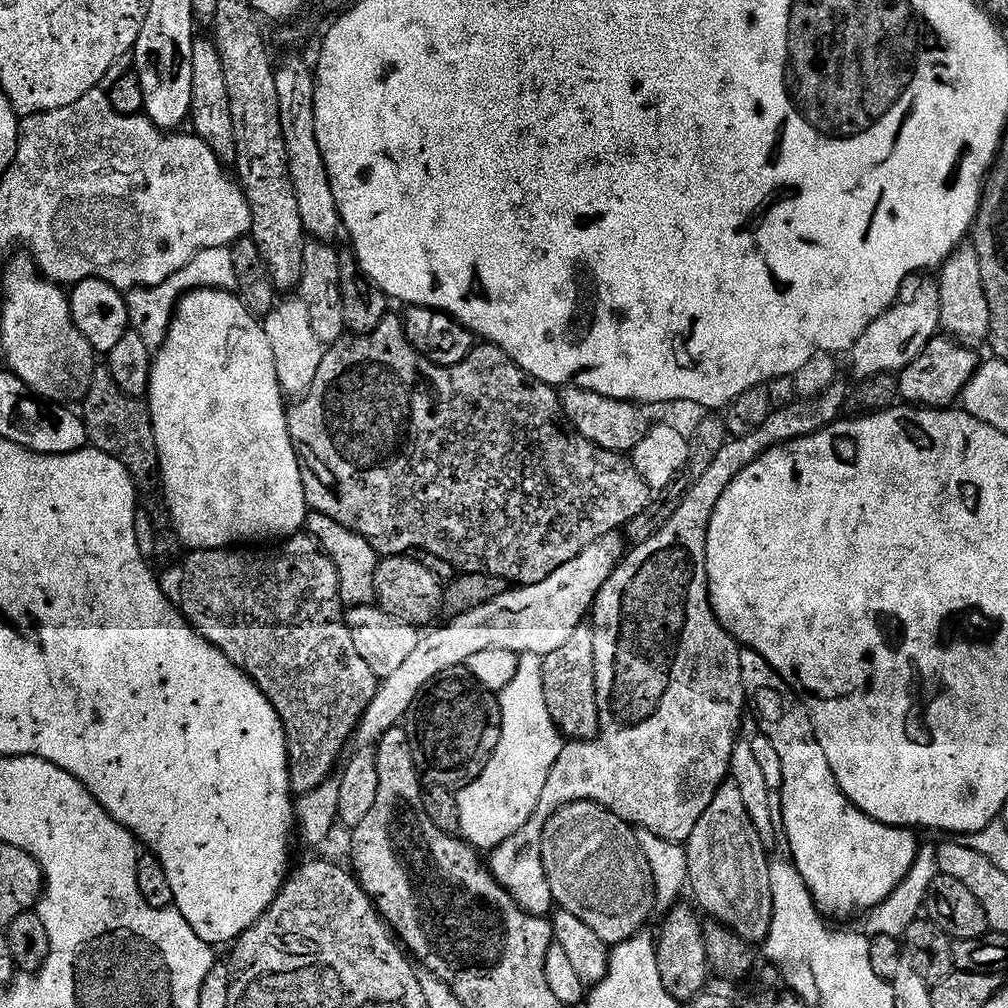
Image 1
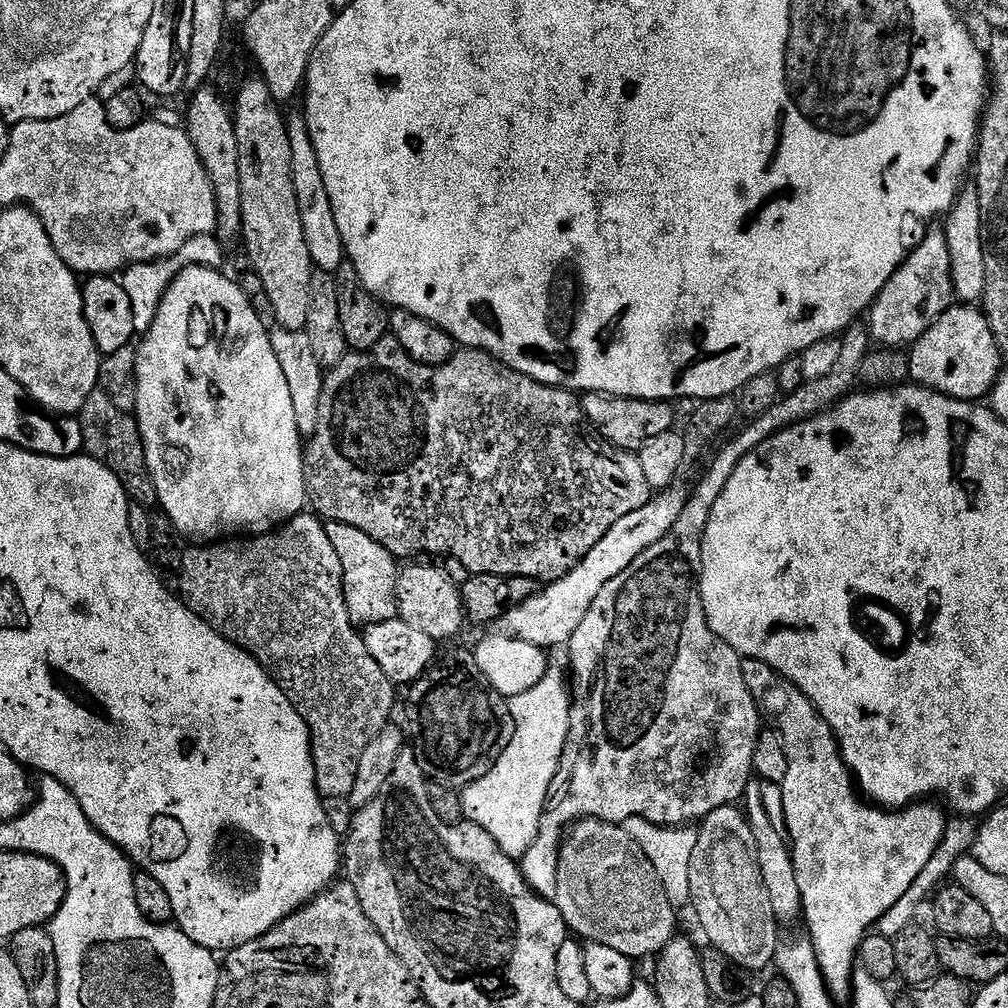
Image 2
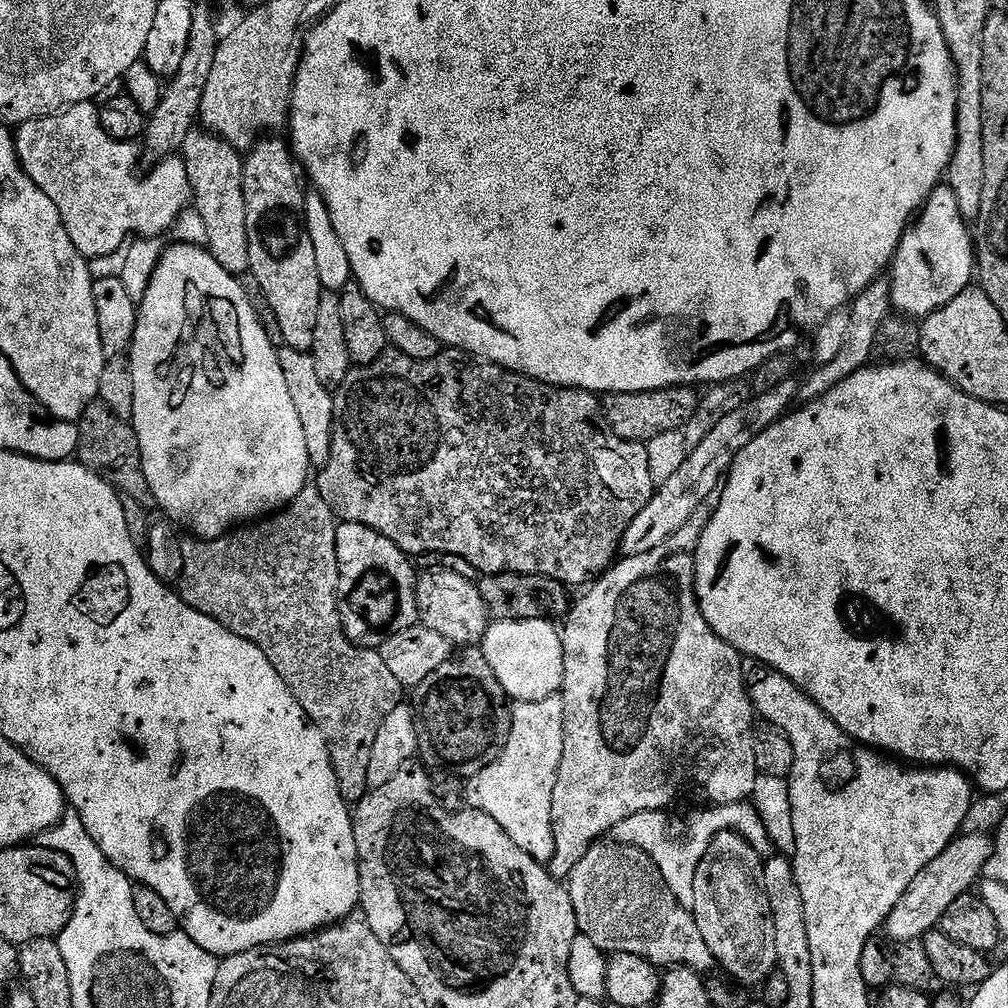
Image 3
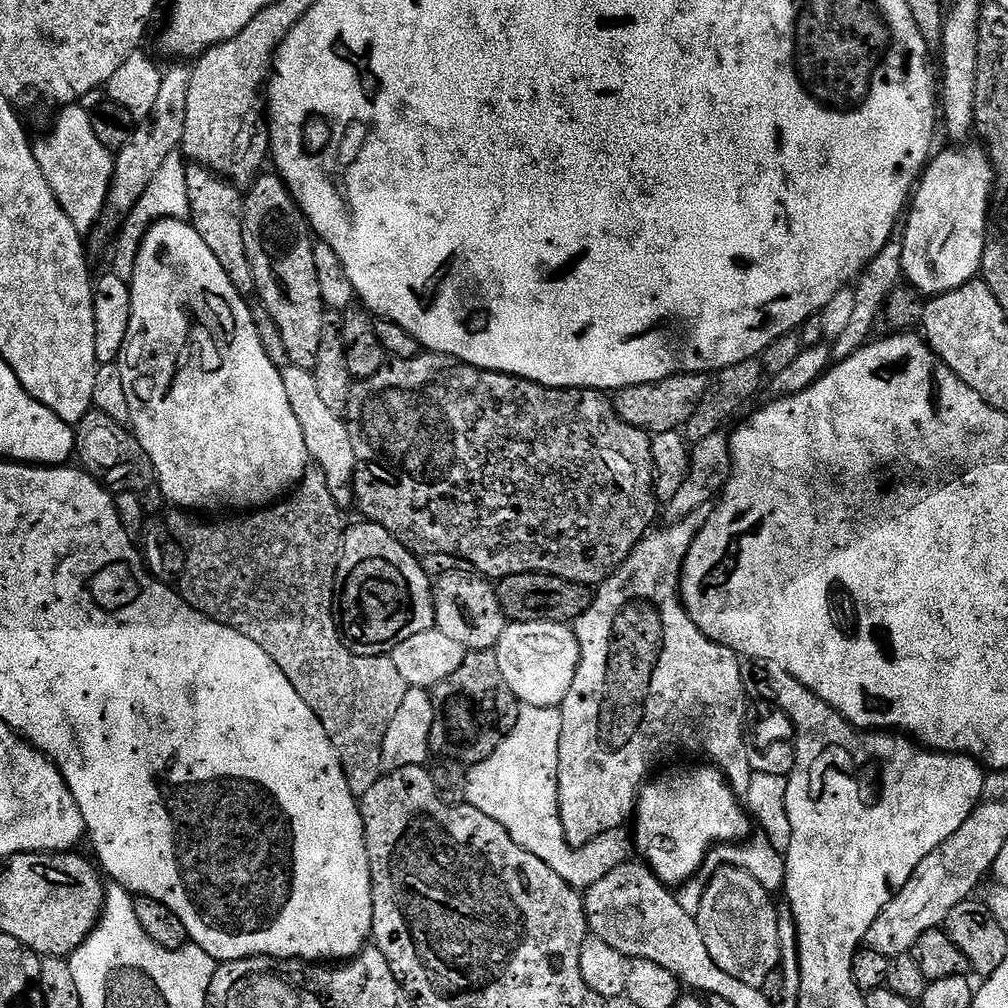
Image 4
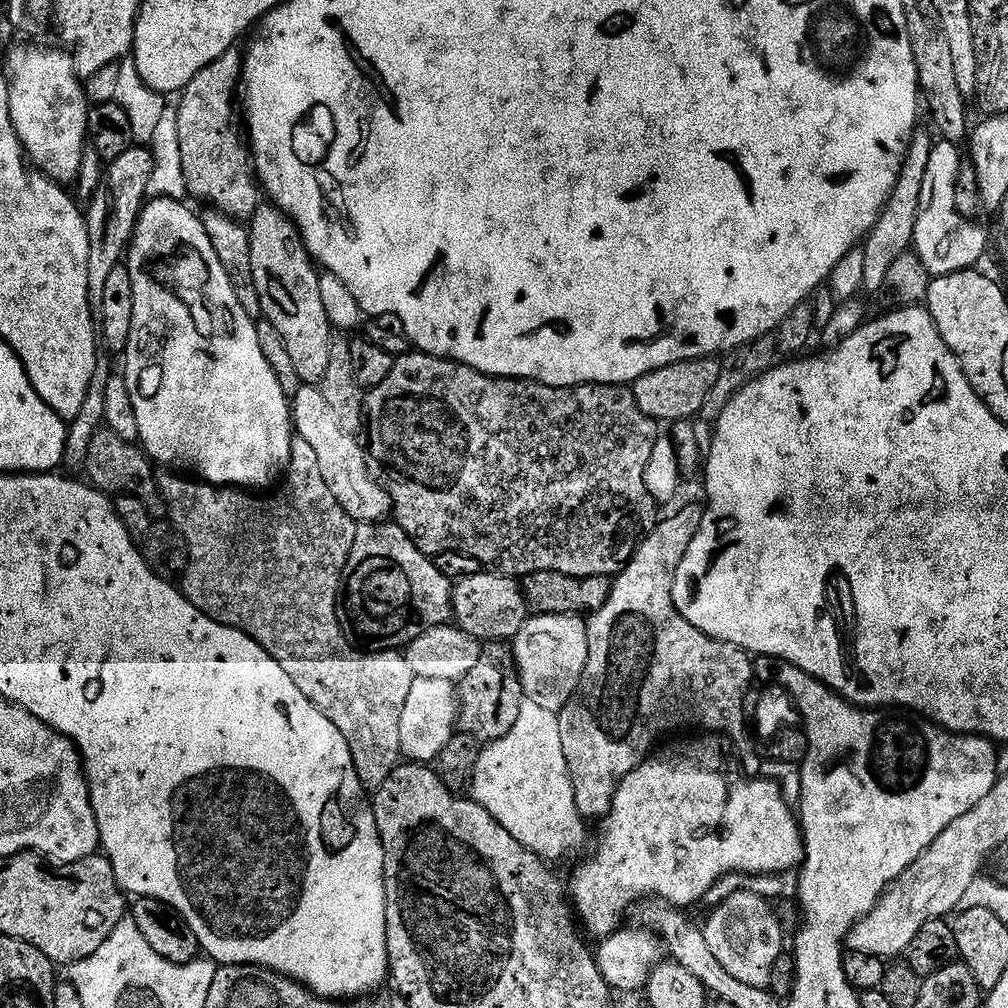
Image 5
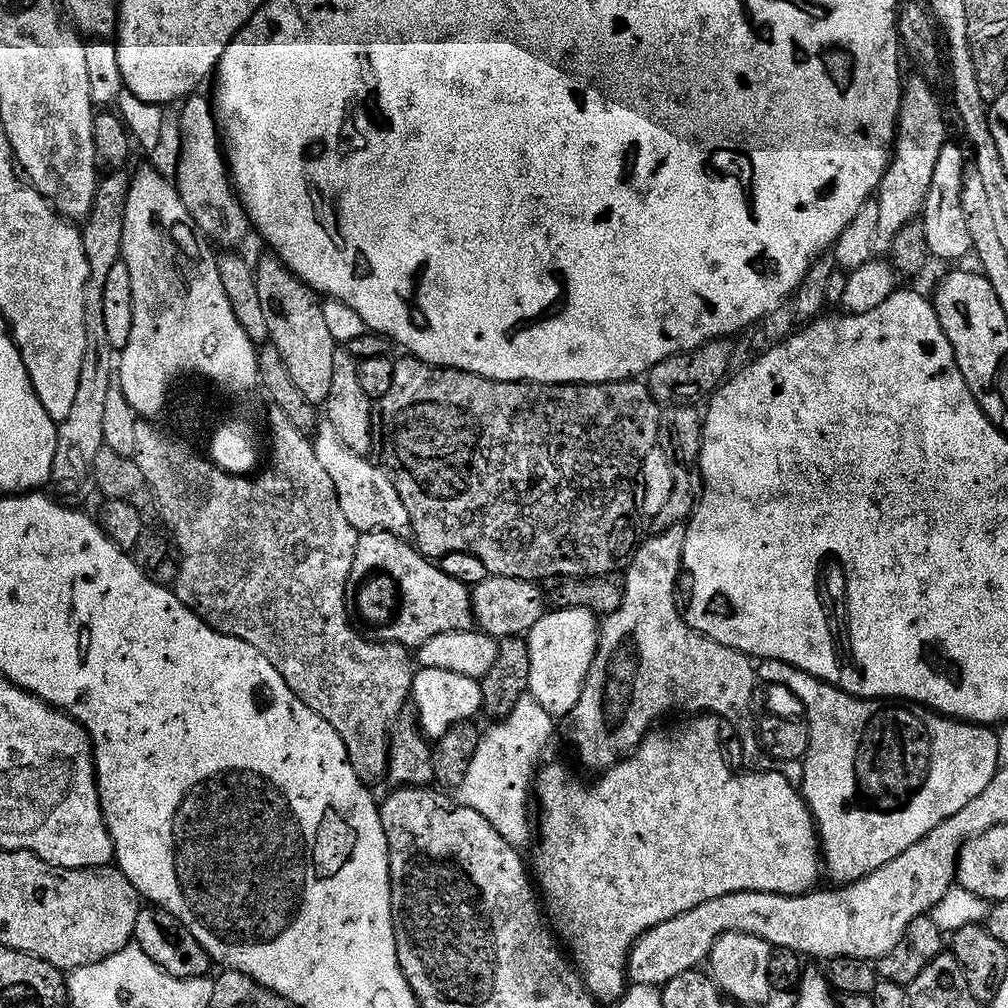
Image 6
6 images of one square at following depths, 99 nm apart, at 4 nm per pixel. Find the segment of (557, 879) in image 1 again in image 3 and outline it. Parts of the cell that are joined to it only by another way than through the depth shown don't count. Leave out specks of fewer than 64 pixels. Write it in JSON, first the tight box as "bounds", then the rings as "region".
{"bounds":[566,843,717,974],"region":[[[604,843],[593,844],[566,877],[579,935],[590,938],[590,942],[594,942],[594,946],[598,946],[606,954],[638,954],[638,958],[649,960],[657,966],[683,966],[701,974],[711,973],[708,971],[715,969],[717,963],[710,954],[710,946],[706,946],[706,938],[702,938],[702,930],[698,930],[698,922],[691,911],[681,906],[674,898],[670,886],[666,886],[658,866],[646,853],[634,846]]]}

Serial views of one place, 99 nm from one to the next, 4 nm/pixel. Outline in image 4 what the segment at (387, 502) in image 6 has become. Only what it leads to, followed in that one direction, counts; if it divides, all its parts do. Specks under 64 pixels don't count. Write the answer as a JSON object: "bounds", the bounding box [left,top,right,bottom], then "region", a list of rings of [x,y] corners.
{"bounds":[282,365,356,512],"region":[[[287,365],[282,370],[282,374],[286,398],[289,399],[291,410],[294,411],[294,416],[302,428],[309,459],[326,474],[331,497],[334,498],[334,502],[340,510],[346,512],[354,504],[351,481],[356,472],[354,448],[350,443],[347,423],[319,396],[318,384],[313,371]]]}

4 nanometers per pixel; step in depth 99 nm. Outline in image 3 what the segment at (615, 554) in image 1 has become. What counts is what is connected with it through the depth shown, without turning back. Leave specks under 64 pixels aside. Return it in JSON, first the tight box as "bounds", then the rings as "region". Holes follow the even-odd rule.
{"bounds":[619,378,800,556],"region":[[[792,378],[783,380],[768,392],[753,395],[745,404],[738,406],[738,410],[726,414],[726,418],[722,418],[722,422],[718,422],[718,426],[714,426],[714,430],[710,430],[710,434],[706,434],[706,438],[702,438],[702,442],[698,442],[698,446],[689,451],[686,462],[682,462],[682,467],[653,491],[650,502],[624,531],[619,551],[624,556],[641,556],[653,552],[678,530],[682,530],[682,526],[690,522],[694,510],[698,510],[698,506],[713,499],[714,493],[727,477],[728,469],[735,462],[737,454],[750,442],[754,442],[754,438],[762,434],[762,430],[770,427],[797,403],[800,384],[794,381],[795,379]],[[712,491],[714,491],[713,496]]]}

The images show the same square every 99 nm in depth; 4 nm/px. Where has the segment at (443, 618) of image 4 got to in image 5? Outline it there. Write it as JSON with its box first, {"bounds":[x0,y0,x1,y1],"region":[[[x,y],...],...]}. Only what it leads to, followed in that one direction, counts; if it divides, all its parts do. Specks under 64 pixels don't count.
{"bounds":[452,570,530,642],"region":[[[482,570],[455,581],[452,590],[452,620],[455,627],[481,642],[512,642],[530,618],[523,587],[513,577],[495,570]]]}

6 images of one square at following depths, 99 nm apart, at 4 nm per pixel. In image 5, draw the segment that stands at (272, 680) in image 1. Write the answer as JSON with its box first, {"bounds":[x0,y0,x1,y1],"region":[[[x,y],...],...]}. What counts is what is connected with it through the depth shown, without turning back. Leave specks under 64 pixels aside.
{"bounds":[158,434,413,790],"region":[[[297,434],[293,435],[292,457],[288,463],[287,473],[279,487],[271,494],[249,494],[247,491],[227,486],[205,484],[199,479],[185,478],[180,474],[168,475],[172,476],[161,475],[159,477],[158,492],[161,497],[164,495],[164,500],[168,503],[169,517],[167,516],[167,519],[179,532],[180,537],[184,540],[184,545],[188,548],[188,569],[182,577],[184,597],[214,622],[218,622],[222,626],[230,626],[234,630],[246,634],[254,642],[258,642],[258,646],[262,646],[262,650],[266,650],[266,654],[270,654],[270,658],[274,658],[274,662],[278,662],[278,666],[282,666],[282,670],[286,670],[286,674],[290,674],[294,686],[298,686],[298,690],[302,690],[302,694],[306,694],[308,701],[318,710],[322,710],[322,714],[326,714],[326,718],[330,718],[330,722],[334,722],[334,726],[338,726],[338,734],[342,734],[342,738],[346,738],[346,742],[350,746],[350,754],[354,758],[354,770],[358,774],[362,786],[366,790],[380,788],[382,782],[386,782],[386,778],[390,778],[390,774],[402,760],[399,746],[399,722],[402,717],[402,708],[406,703],[406,698],[409,697],[413,674],[410,670],[410,662],[406,662],[406,658],[399,651],[365,652],[353,646],[349,637],[340,628],[338,597],[342,591],[346,562],[350,558],[350,550],[354,546],[354,534],[358,524],[343,512],[342,506],[335,501],[334,495],[330,494],[330,489],[326,486],[325,479],[322,478],[321,467],[318,466],[317,455],[314,454],[313,447],[306,442],[306,439]]]}

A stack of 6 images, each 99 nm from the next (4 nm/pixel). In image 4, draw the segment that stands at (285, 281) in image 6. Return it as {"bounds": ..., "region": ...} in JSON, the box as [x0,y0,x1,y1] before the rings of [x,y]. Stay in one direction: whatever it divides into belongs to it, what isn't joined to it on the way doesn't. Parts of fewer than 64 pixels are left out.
{"bounds":[242,174,326,370],"region":[[[278,174],[264,175],[257,175],[244,196],[242,238],[246,238],[246,254],[254,270],[259,303],[270,310],[270,318],[274,318],[282,334],[288,364],[312,370],[318,362],[318,346],[322,346],[326,327],[326,309],[314,266],[314,240],[284,180]]]}

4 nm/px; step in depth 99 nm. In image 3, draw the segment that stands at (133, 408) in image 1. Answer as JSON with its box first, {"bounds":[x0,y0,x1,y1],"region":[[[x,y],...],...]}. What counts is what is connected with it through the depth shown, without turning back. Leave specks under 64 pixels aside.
{"bounds":[76,402,149,502],"region":[[[94,402],[80,416],[80,441],[76,447],[79,463],[112,485],[117,492],[144,502],[149,499],[148,483],[140,457],[140,443],[131,423],[116,416],[106,405]]]}

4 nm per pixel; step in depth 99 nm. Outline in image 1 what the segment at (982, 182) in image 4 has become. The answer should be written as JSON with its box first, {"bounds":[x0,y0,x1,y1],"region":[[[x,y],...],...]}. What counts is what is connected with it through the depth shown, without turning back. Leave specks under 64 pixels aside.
{"bounds":[851,274,940,381],"region":[[[924,274],[910,276],[908,281],[900,288],[900,296],[891,308],[888,308],[860,335],[858,342],[851,348],[852,372],[856,375],[857,381],[868,380],[872,376],[887,376],[899,374],[904,371],[931,340],[937,339],[940,327],[940,285],[935,279],[927,280],[929,277]]]}

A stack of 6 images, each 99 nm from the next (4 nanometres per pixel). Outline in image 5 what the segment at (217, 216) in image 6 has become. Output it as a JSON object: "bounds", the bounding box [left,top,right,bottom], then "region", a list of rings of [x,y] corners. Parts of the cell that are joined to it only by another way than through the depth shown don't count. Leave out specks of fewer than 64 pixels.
{"bounds":[178,50,262,222],"region":[[[233,50],[222,54],[206,70],[198,70],[194,78],[179,93],[178,107],[178,142],[182,142],[182,174],[186,176],[188,196],[208,204],[209,209],[225,212],[227,216],[241,222],[251,221],[252,216],[259,210],[262,203],[262,189],[256,178],[253,157],[250,155],[249,145],[245,137],[232,129],[232,95],[237,95],[238,85],[242,80],[242,56]]]}

